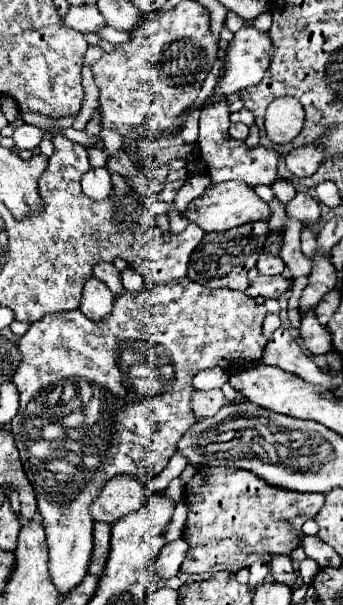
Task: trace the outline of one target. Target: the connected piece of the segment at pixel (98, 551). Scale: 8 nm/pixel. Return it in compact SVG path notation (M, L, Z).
M95 523L93 537L95 537L95 547L93 547L93 559L89 563L89 573L101 575L107 565L107 555L111 549L111 525Z

